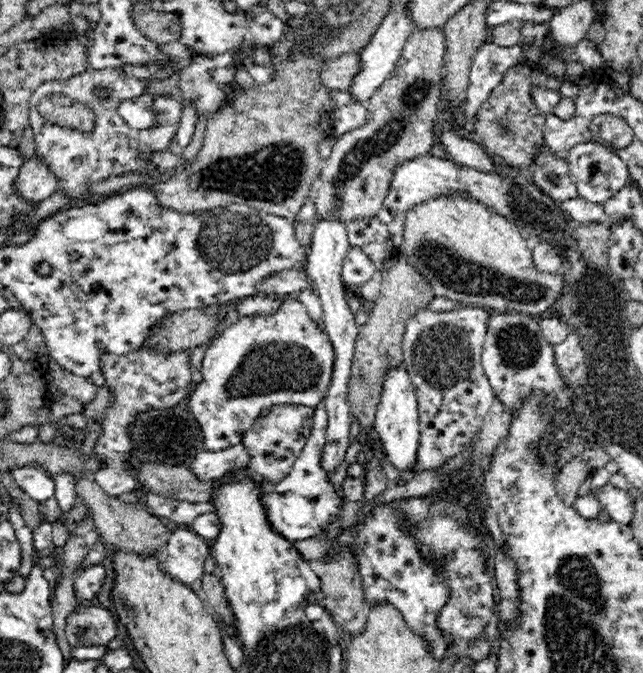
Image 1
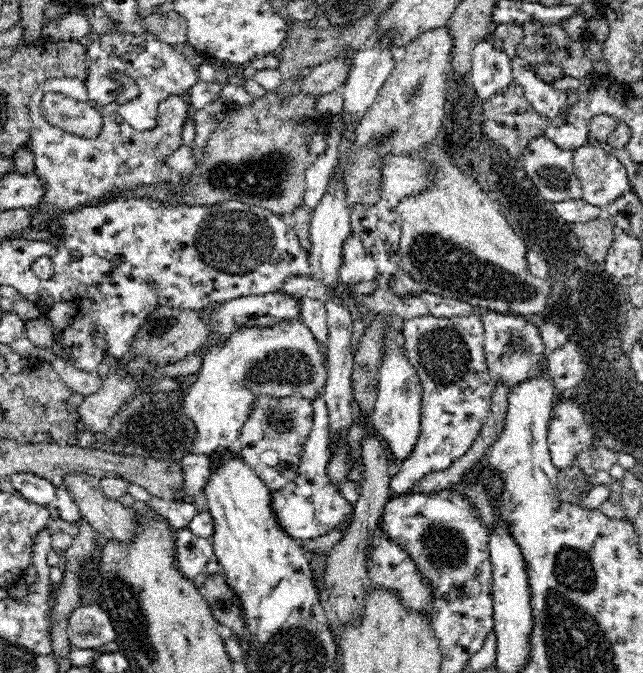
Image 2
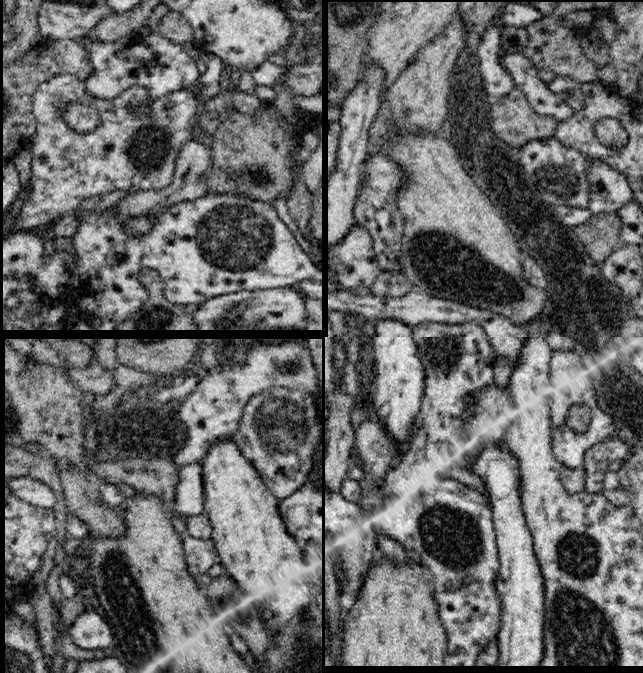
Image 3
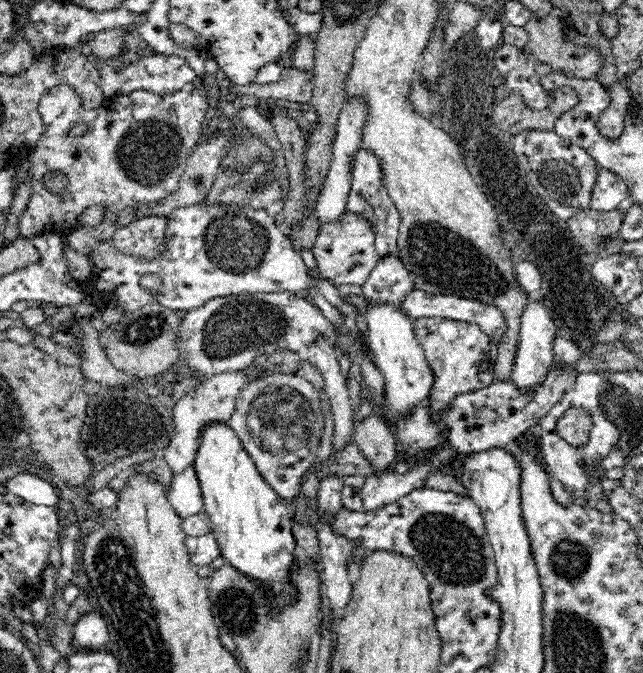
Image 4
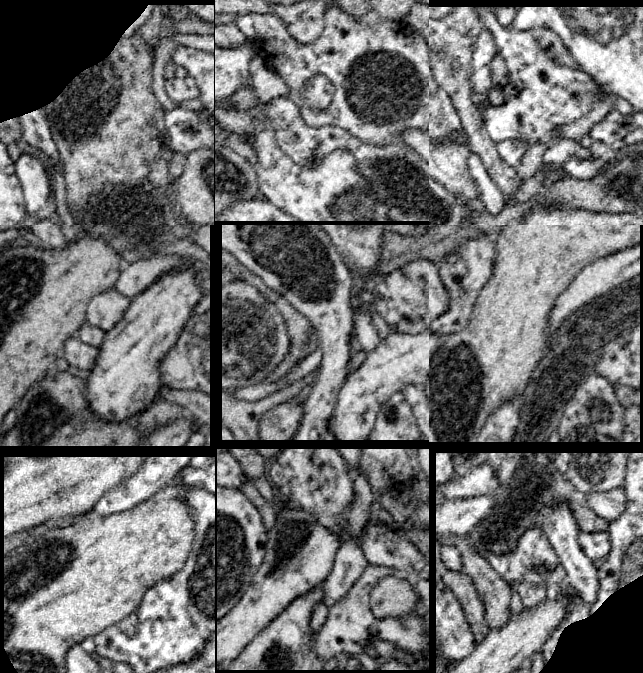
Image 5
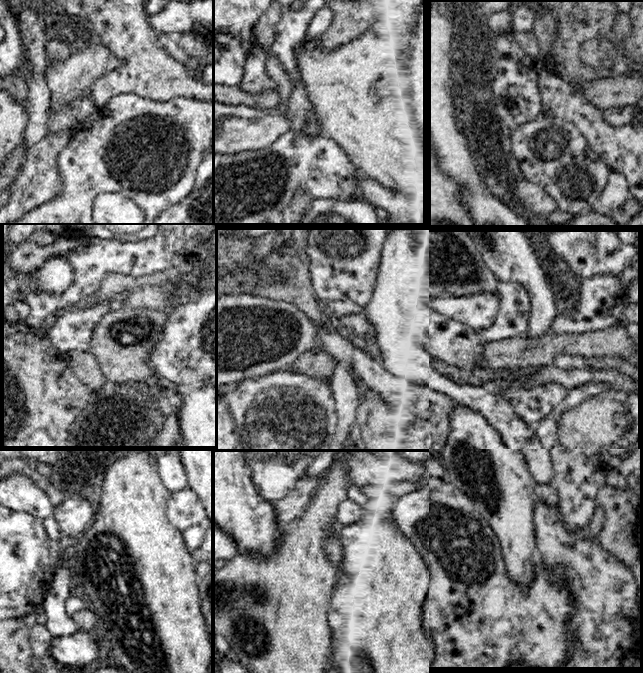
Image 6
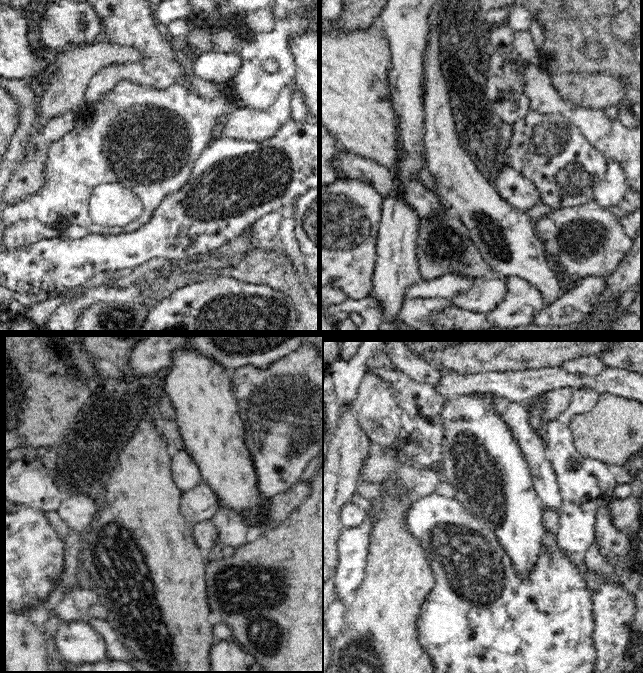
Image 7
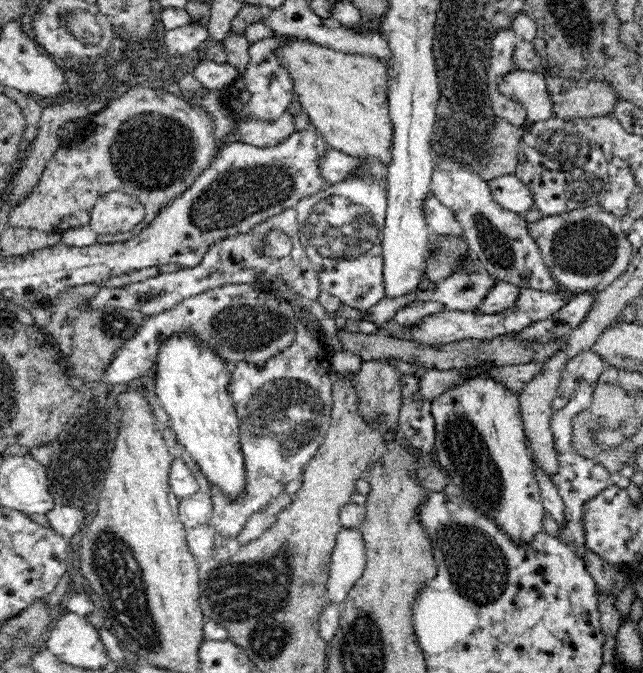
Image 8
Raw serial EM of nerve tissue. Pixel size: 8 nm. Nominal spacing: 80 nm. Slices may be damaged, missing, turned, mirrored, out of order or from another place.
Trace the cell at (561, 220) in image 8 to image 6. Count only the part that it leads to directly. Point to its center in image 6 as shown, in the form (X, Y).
(590, 248)

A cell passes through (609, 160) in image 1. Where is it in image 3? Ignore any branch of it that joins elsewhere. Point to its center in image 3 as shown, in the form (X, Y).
(610, 190)

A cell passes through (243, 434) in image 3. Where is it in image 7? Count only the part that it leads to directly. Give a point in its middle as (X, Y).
(290, 412)

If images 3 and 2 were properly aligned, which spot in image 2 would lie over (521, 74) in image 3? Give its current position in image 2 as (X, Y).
(518, 70)

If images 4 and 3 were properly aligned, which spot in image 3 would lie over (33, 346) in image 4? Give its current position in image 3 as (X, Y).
(34, 350)

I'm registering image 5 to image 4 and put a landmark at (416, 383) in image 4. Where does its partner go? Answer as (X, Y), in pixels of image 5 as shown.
(342, 432)

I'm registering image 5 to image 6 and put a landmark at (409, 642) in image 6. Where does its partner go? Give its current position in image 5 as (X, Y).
(117, 585)

